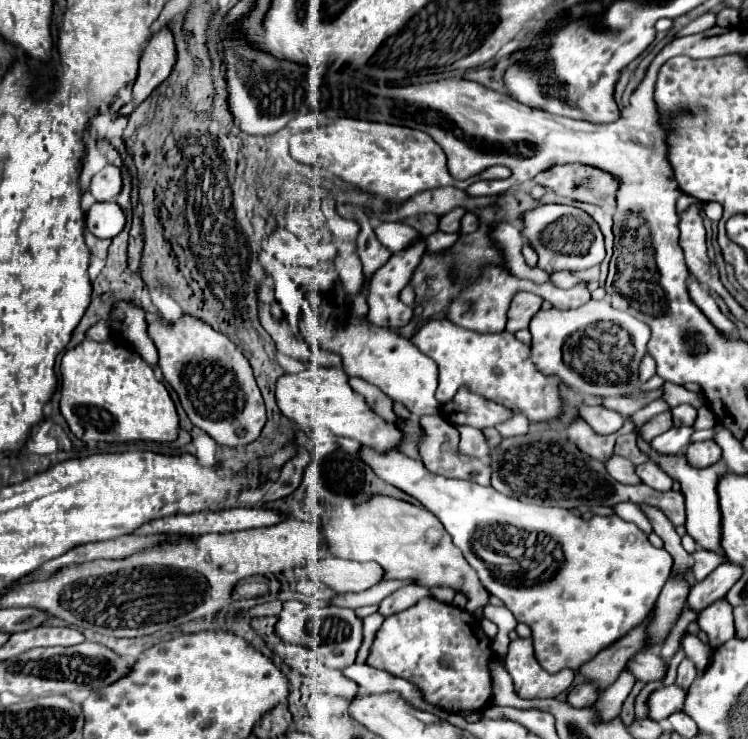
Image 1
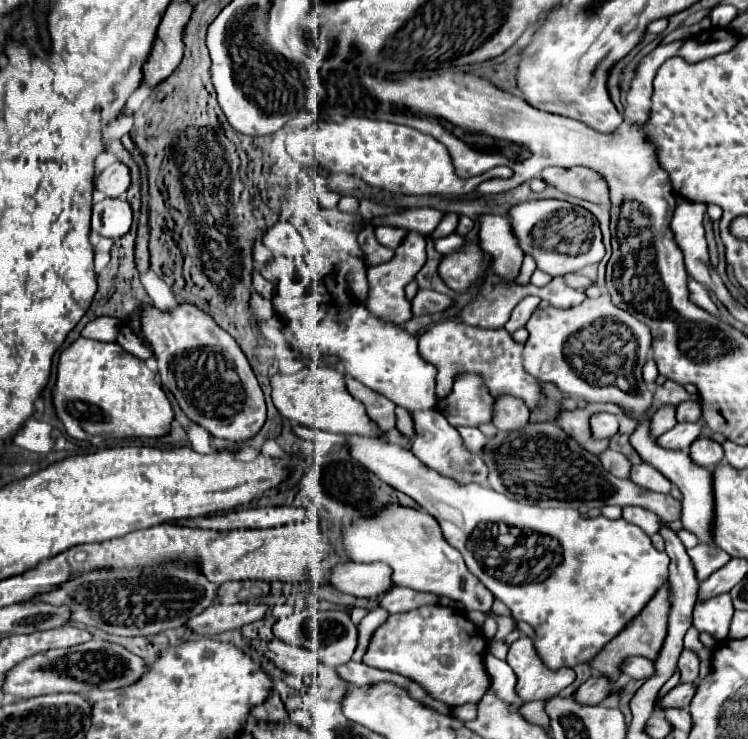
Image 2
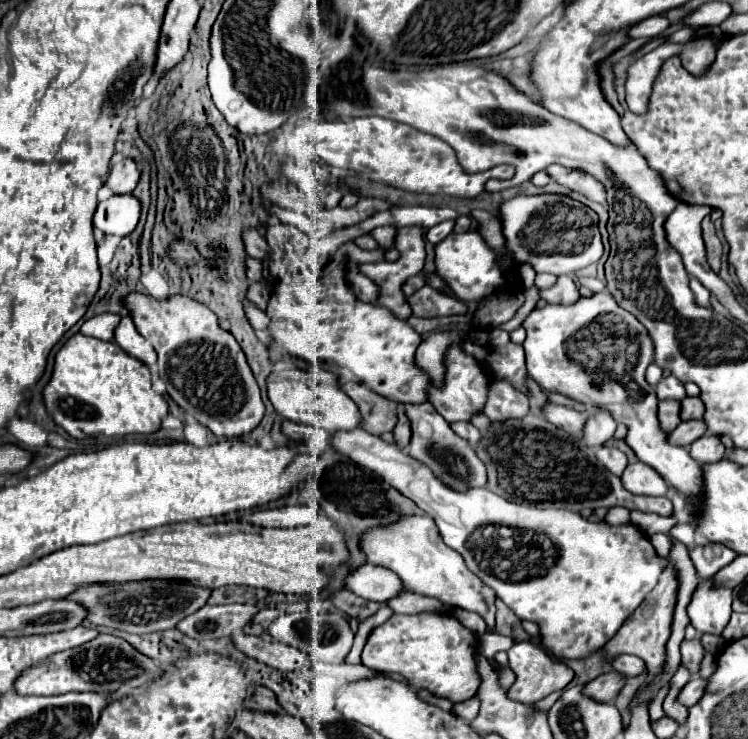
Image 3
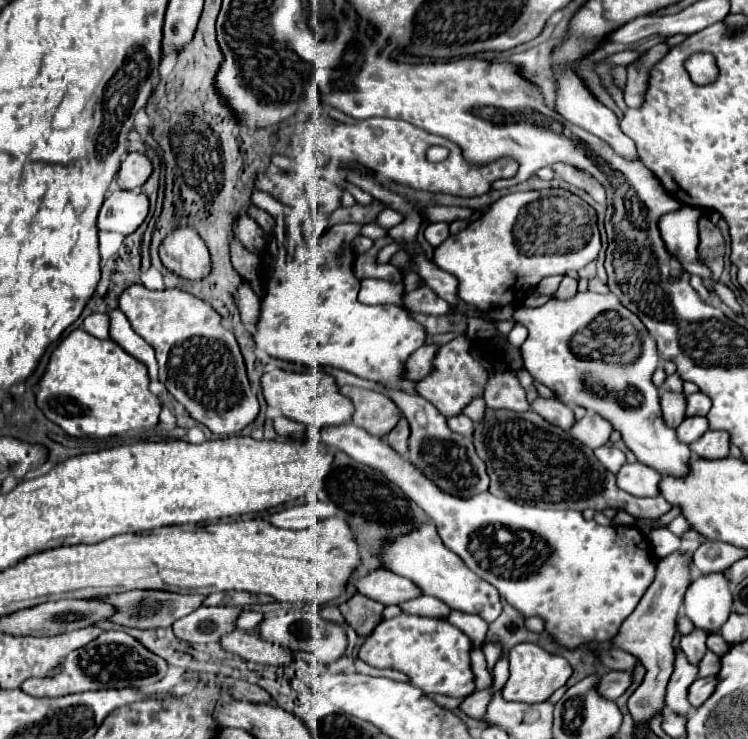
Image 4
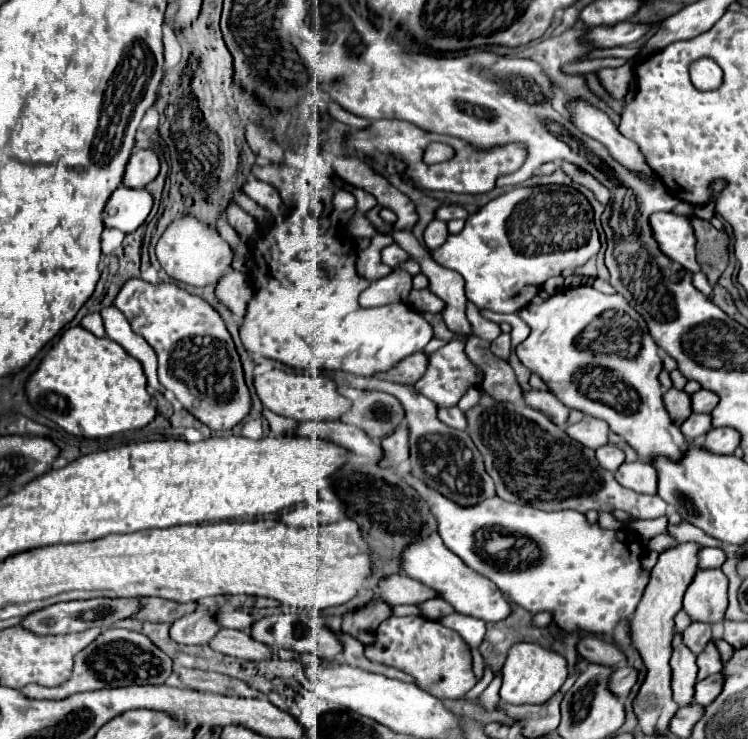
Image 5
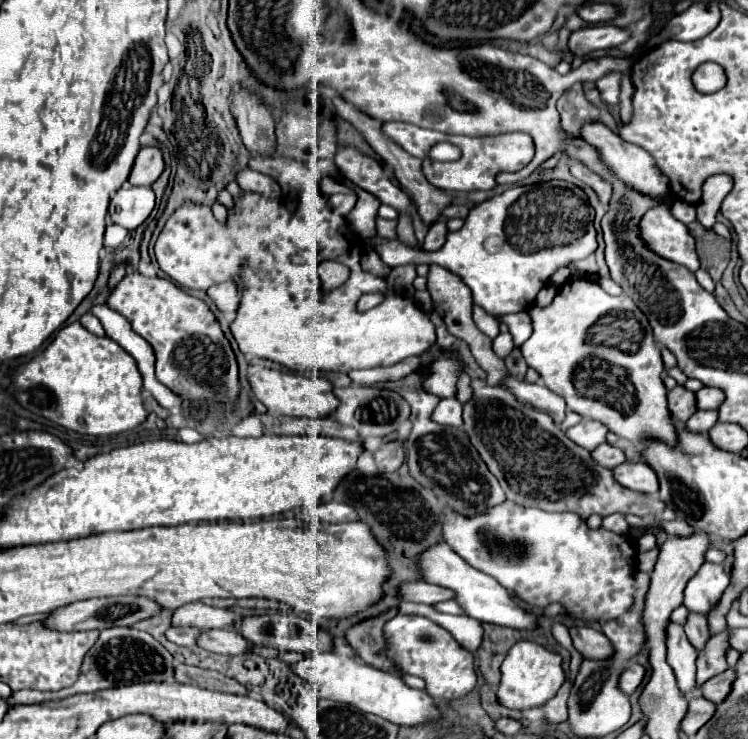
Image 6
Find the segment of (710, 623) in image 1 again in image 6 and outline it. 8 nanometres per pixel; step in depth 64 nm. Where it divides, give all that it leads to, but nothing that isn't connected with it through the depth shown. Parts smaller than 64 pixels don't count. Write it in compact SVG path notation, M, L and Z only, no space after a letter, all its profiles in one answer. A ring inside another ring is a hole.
M704 562L696 576L688 582L684 590L684 606L696 614L708 614L716 602L720 602L720 594L728 588L728 574L720 564Z

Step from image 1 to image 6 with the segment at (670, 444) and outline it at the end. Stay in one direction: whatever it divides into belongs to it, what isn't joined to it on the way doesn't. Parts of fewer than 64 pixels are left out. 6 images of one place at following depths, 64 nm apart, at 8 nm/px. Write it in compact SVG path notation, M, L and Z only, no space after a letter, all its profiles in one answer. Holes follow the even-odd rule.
M698 410L696 414L692 414L692 418L686 422L686 428L690 432L708 432L718 420L718 414L716 410L708 410L708 412L702 412Z

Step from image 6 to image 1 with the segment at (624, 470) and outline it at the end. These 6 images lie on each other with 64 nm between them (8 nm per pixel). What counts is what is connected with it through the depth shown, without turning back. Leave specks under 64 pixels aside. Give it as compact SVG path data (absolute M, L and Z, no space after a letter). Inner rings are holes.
M648 460L646 464L640 464L636 466L636 474L640 476L640 480L654 488L654 490L660 490L660 492L666 492L672 488L672 478L668 474L664 474L664 470L660 470L660 466L652 460Z

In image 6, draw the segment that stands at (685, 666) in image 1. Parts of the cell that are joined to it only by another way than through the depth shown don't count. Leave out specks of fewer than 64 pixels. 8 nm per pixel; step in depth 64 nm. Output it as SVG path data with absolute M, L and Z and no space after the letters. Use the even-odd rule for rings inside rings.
M692 614L688 616L688 622L684 626L684 632L688 636L688 640L692 642L692 646L696 650L702 650L704 644L708 642L710 634L708 634L708 620L702 614Z

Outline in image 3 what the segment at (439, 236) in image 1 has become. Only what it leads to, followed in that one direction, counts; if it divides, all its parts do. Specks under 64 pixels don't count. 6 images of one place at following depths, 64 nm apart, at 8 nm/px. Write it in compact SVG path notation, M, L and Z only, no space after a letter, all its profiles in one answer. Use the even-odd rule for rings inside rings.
M478 232L450 234L436 244L436 272L460 300L482 300L492 292L492 288L508 286L510 282L506 274L500 272L496 254L486 246Z

